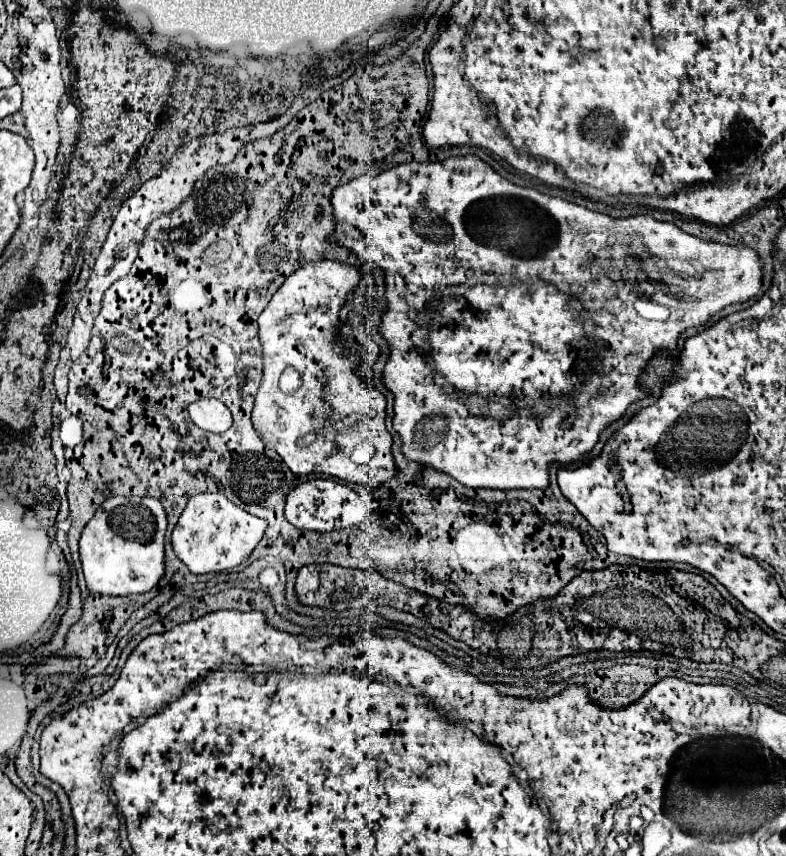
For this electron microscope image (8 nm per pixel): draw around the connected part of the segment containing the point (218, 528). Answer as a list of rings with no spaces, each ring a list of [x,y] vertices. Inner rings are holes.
[[[198,494],[188,500],[172,532],[172,546],[192,574],[228,572],[248,560],[256,544],[262,540],[264,530],[266,520],[236,508],[224,494]]]

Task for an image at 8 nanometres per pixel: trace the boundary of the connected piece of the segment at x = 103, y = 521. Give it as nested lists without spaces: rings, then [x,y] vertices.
[[[112,496],[104,500],[80,536],[80,560],[88,590],[110,596],[130,596],[156,588],[166,568],[166,526],[166,512],[156,498]]]

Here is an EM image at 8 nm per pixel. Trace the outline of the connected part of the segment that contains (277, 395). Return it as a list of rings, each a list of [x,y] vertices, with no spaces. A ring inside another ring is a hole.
[[[320,258],[298,268],[274,294],[258,318],[264,374],[254,402],[252,424],[262,442],[276,450],[294,474],[326,474],[332,478],[342,478],[344,482],[360,484],[374,492],[394,478],[398,468],[392,456],[392,434],[384,426],[386,396],[372,388],[362,374],[358,374],[364,354],[370,352],[370,348],[358,342],[342,342],[338,334],[340,310],[346,304],[346,298],[358,288],[360,280],[360,268]]]

